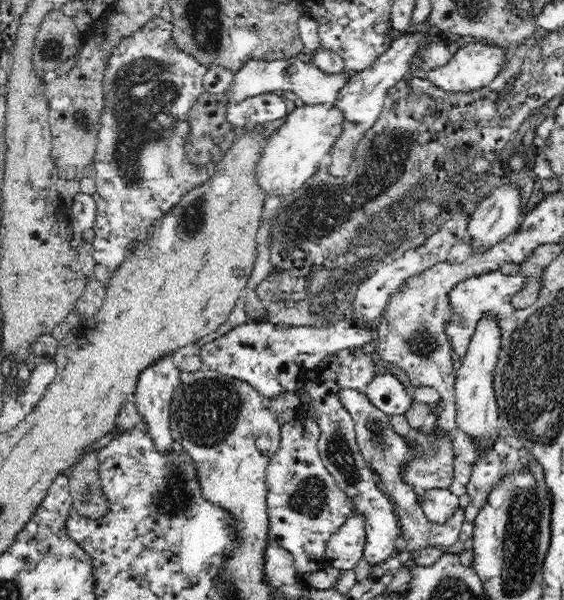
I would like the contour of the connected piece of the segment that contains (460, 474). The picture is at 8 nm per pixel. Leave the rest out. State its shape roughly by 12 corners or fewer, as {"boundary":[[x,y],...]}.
{"boundary":[[466,435],[450,436],[452,480],[447,488],[466,492],[470,468],[477,461]]}

